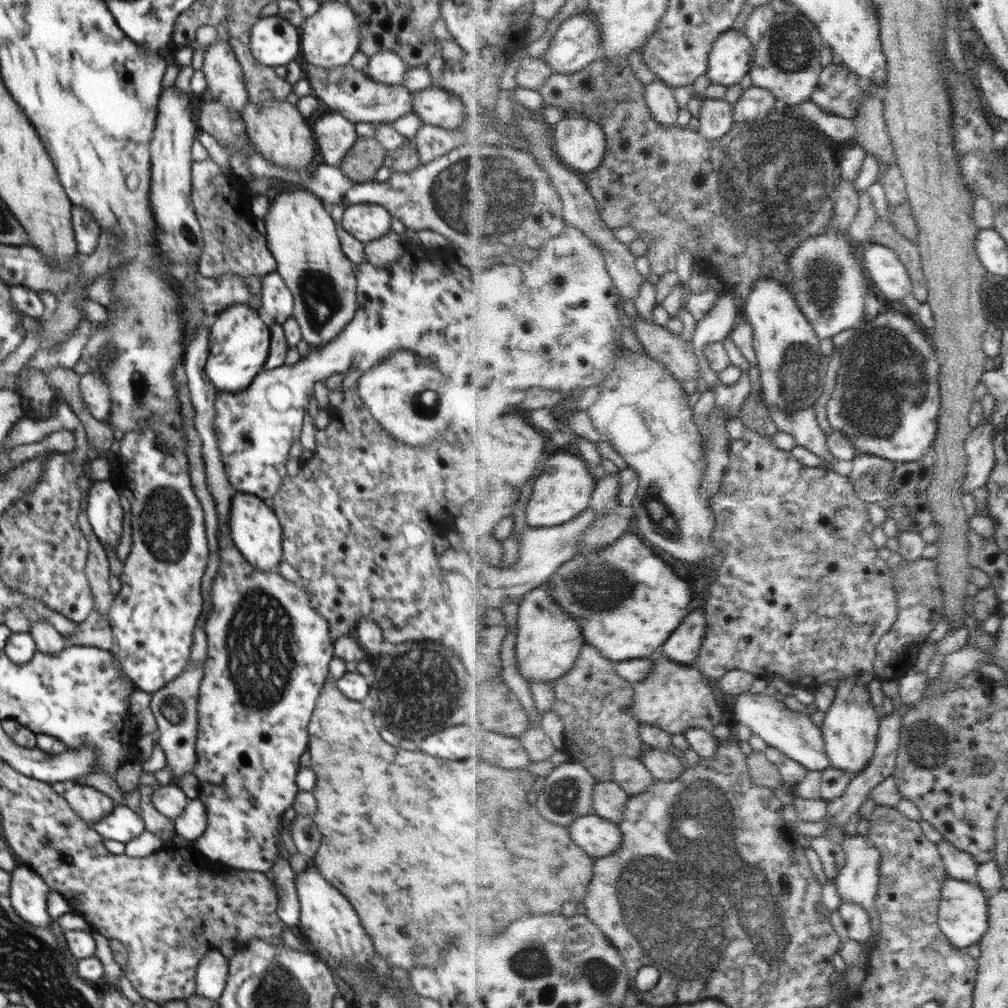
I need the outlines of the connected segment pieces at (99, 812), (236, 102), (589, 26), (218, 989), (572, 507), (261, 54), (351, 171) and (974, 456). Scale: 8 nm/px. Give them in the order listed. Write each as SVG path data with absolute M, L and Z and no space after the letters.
M77 783L69 784L63 797L69 802L72 810L88 823L88 826L108 816L116 806L105 793Z
M216 40L216 43L208 46L202 72L213 100L242 115L246 103L249 102L249 92L241 64L229 41Z
M591 9L566 20L552 38L546 60L555 72L576 74L604 54L601 20Z
M210 950L197 966L195 994L217 1002L225 991L228 975L229 960L220 951Z
M565 452L552 456L547 461L544 474L537 478L536 490L529 500L527 519L530 527L558 527L572 523L593 502L594 493L597 490L599 473L590 472L587 462L579 458L577 452Z
M278 15L258 19L249 32L250 51L266 66L284 66L299 59L301 35Z
M358 137L354 146L346 153L346 156L340 162L341 171L354 183L370 183L375 180L375 173L383 166L384 157L389 152L372 137Z
M990 421L976 426L965 440L965 452L968 454L968 472L965 476L966 494L987 483L992 470L996 467L993 449L994 428Z

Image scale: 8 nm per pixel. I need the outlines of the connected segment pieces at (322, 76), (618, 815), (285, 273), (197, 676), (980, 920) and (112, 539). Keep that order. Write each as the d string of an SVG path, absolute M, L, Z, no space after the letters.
M304 64L304 78L314 90L313 94L325 102L327 108L344 115L353 123L393 123L413 110L412 95L404 85L376 82L350 65L325 69Z
M616 780L608 782L597 781L594 789L594 812L620 824L623 821L630 797L631 794L626 792Z
M288 183L275 190L269 196L269 211L264 222L267 247L277 262L275 270L286 283L293 294L293 319L301 328L302 339L311 348L324 348L328 342L334 340L342 329L354 318L357 309L357 278L355 265L344 254L337 233L338 224L331 217L331 213L316 192L310 192L298 183Z
M204 664L200 668L192 667L189 670L184 670L164 688L152 693L151 710L160 733L157 743L165 752L167 760L165 767L170 767L173 770L173 782L171 784L176 786L178 786L180 776L186 772L193 773L196 766L197 696L202 673L204 673Z
M947 876L944 886L942 886L938 923L940 923L946 937L958 949L967 949L971 945L979 944L982 936L986 934L990 914L990 911L988 911L988 901L989 899L975 881L956 880L952 876Z
M113 480L95 481L91 487L85 491L85 510L87 511L87 518L89 524L94 532L94 536L101 542L101 545L108 544L113 546L116 550L118 540L123 532L123 515L125 510L125 503L121 496L118 487L114 484Z

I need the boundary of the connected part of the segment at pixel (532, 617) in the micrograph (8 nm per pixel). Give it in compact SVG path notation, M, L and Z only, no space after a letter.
M547 585L539 586L523 597L518 624L519 669L530 683L542 681L553 686L573 670L588 643L580 620L557 601L553 588L547 588Z

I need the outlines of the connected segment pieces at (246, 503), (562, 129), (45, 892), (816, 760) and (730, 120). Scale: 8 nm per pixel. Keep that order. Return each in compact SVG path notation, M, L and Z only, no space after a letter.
M236 493L232 497L229 532L233 543L245 559L258 570L274 572L283 559L283 529L273 511L255 494Z
M570 114L555 126L554 144L566 165L582 171L596 171L610 150L603 124L583 114Z
M22 864L14 868L9 898L20 919L36 927L48 927L52 920L48 914L47 898L52 891L28 866Z
M748 691L734 698L734 711L731 717L739 724L751 726L754 732L769 745L783 750L790 758L801 762L809 770L824 771L833 766L827 751L824 729L822 726L816 726L811 712L802 715L792 708L788 708L774 695Z
M706 97L700 110L700 131L713 142L736 128L735 106L728 99Z

